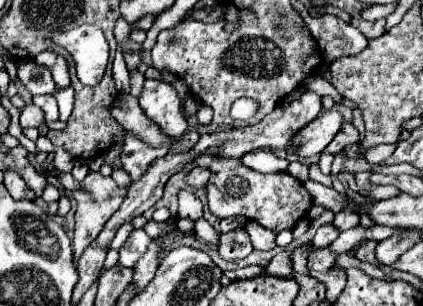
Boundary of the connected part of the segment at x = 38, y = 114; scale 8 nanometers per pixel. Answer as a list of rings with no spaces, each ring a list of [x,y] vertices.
[[[31,104],[21,110],[21,128],[39,128],[45,122],[45,112]]]

